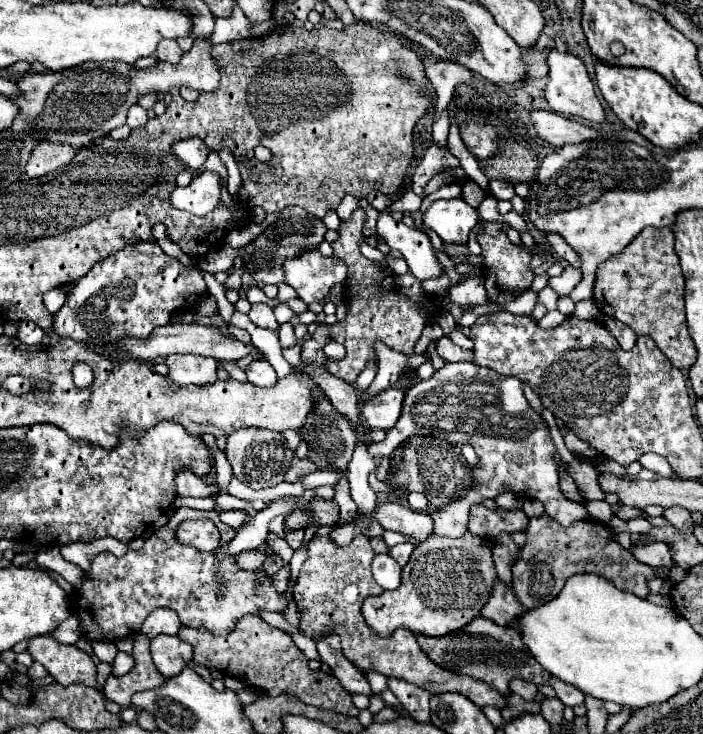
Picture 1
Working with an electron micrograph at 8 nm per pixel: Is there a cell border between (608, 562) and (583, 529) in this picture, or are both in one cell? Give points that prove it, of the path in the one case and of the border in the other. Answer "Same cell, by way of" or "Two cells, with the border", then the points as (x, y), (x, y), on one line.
Same cell, by way of (598, 543)

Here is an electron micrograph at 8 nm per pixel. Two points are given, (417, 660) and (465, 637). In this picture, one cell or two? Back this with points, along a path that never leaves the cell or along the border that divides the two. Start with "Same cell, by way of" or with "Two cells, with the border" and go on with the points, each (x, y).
Two cells, with the border (415, 635), (422, 652), (432, 662), (453, 673), (485, 682), (506, 699)

